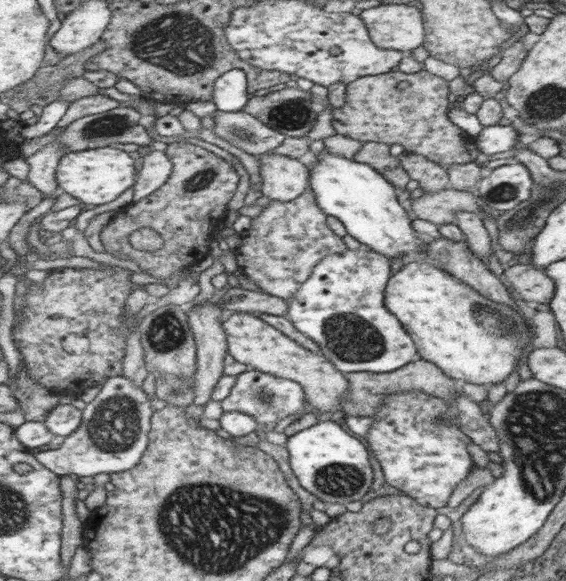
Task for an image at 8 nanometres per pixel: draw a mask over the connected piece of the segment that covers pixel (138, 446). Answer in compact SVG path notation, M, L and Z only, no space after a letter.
M116 376L108 379L104 387L100 387L97 396L83 409L83 422L74 434L60 440L58 449L40 451L33 454L40 463L55 471L60 476L88 476L93 477L96 473L118 473L132 470L139 466L145 451L148 449L148 429L151 429L150 415L152 407L148 401L148 395L141 386L136 387L134 381L123 376Z

